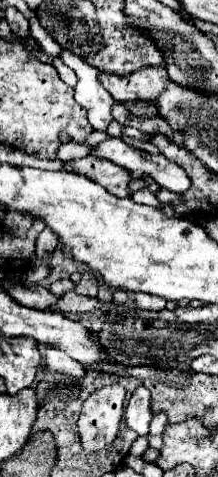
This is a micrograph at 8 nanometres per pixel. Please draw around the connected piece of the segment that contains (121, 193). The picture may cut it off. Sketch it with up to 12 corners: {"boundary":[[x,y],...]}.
{"boundary":[[94,157],[70,159],[64,171],[96,181],[117,197],[130,197],[128,173]]}

